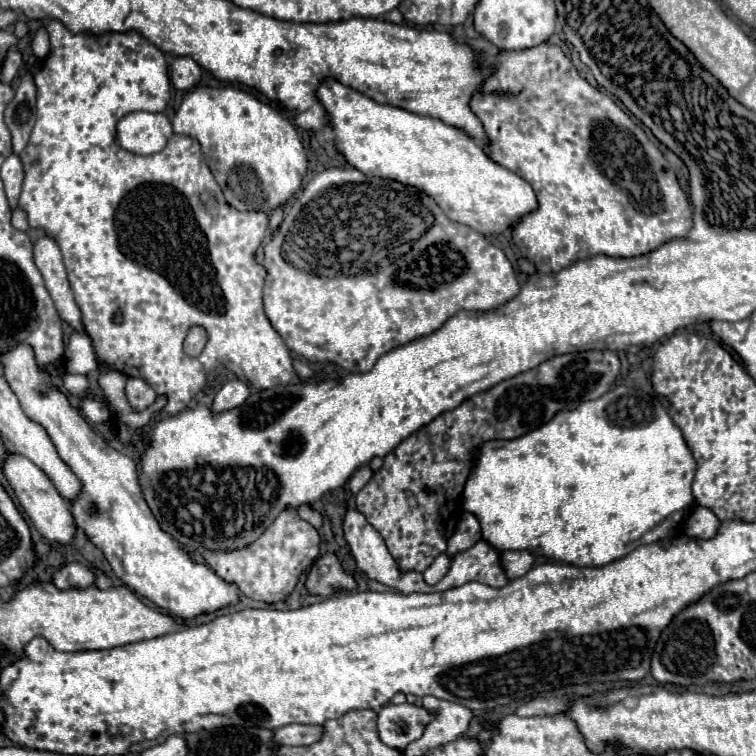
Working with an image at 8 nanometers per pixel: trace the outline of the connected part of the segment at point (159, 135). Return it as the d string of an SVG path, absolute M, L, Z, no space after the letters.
M128 113L116 125L116 143L136 155L162 151L172 135L172 125L164 113Z

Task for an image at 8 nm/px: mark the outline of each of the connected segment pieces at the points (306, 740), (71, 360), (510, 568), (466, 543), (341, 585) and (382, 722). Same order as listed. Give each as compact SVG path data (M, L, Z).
M286 725L274 731L276 745L312 745L322 739L322 725Z
M74 331L70 335L70 343L66 347L66 371L70 373L90 373L92 363L96 361L94 347L84 333Z
M504 551L502 553L502 567L510 579L518 579L530 571L534 559L528 551Z
M464 513L464 517L460 519L458 527L456 527L456 533L450 537L448 541L448 549L446 553L450 557L454 557L456 553L460 551L466 551L468 547L472 547L476 541L482 539L482 531L480 531L480 525L478 525L478 519L472 515L472 513Z
M334 553L322 555L310 569L306 579L306 589L312 595L328 597L332 589L354 589L356 581L344 573L338 557Z
M388 703L378 711L378 735L380 741L392 749L402 751L408 743L416 741L424 727L432 721L432 715L418 705L394 705Z

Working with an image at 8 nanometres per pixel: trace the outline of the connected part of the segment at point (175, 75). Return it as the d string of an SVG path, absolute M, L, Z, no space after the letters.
M176 57L170 65L170 81L176 89L194 89L198 79L202 75L202 69L192 57Z

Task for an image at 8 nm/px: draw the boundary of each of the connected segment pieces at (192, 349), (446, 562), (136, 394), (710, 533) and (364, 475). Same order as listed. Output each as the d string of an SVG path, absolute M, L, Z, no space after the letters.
M190 327L186 339L184 339L184 353L190 355L190 357L198 357L206 345L208 337L206 337L206 331L204 327Z
M446 553L438 555L438 557L434 559L434 563L424 571L424 581L426 581L428 585L436 585L436 583L448 573L448 567L450 567L450 557L448 557Z
M128 377L126 381L126 397L128 403L134 411L144 411L146 407L150 407L156 399L156 391L152 391L152 387L140 379L140 377Z
M696 507L694 513L684 523L684 529L690 537L702 537L702 539L714 537L718 527L720 527L718 517L706 507Z
M368 465L360 467L360 469L350 477L350 489L352 489L352 493L360 491L360 487L364 487L364 483L368 483L368 479L370 479L370 477L372 477L370 467L368 467Z

